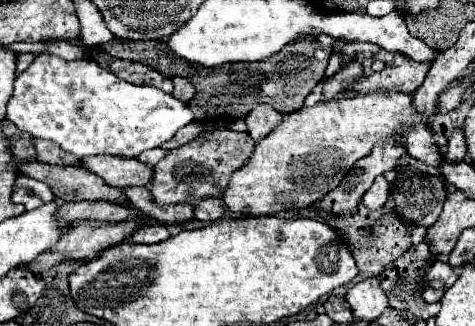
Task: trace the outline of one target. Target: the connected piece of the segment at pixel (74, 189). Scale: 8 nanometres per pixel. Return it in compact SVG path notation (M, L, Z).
M23 162L19 164L19 172L47 182L49 188L57 192L57 198L65 202L107 200L121 202L121 206L129 204L123 190L105 184L105 180L101 180L97 174L85 172L85 168L81 166L49 166L43 162Z

